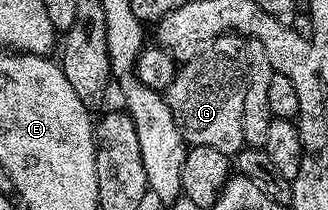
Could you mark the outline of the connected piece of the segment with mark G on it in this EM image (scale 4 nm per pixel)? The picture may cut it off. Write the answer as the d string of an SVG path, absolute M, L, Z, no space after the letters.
M224 34L201 53L184 63L176 71L173 83L164 91L165 103L171 108L171 116L179 128L182 139L189 146L219 148L219 152L235 156L245 146L243 136L243 96L247 96L245 79L249 73L249 53L245 47L246 39L240 34Z

